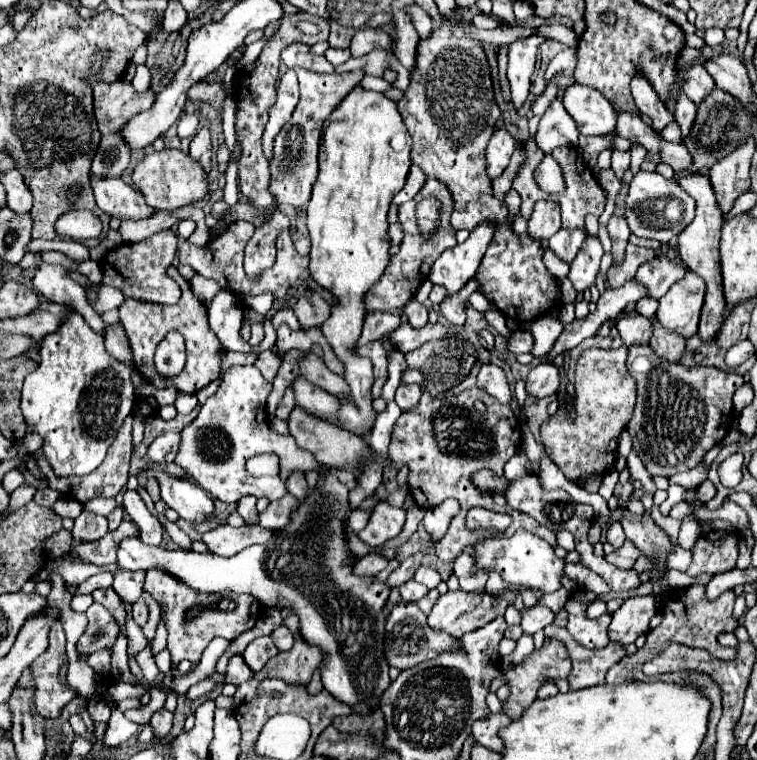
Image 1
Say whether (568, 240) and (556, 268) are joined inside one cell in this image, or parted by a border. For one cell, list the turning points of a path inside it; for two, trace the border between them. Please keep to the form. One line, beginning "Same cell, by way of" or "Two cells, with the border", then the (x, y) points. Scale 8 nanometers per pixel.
Two cells, with the border (546, 247), (553, 251), (553, 253), (557, 255), (557, 257), (561, 259), (562, 262), (565, 262), (568, 266), (570, 266)

